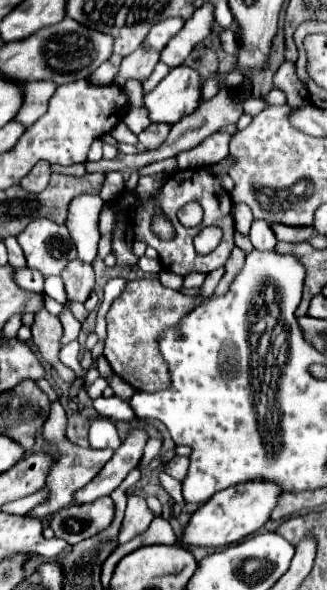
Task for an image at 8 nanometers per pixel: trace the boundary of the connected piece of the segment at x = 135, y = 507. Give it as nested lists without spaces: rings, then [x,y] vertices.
[[[129,495],[125,519],[119,531],[119,543],[131,541],[135,535],[141,535],[151,521],[153,521],[153,511],[147,507],[145,499],[139,495]]]

